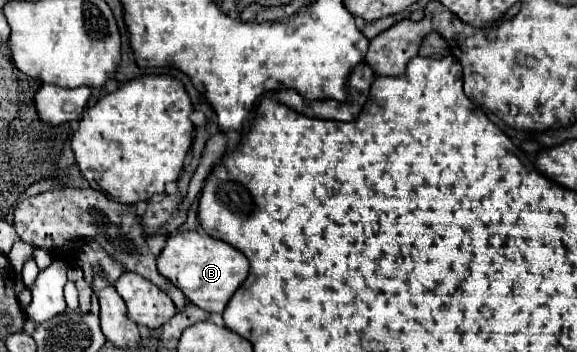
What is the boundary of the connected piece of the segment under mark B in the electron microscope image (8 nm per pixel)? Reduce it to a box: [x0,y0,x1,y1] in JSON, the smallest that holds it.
[156,232,250,312]

